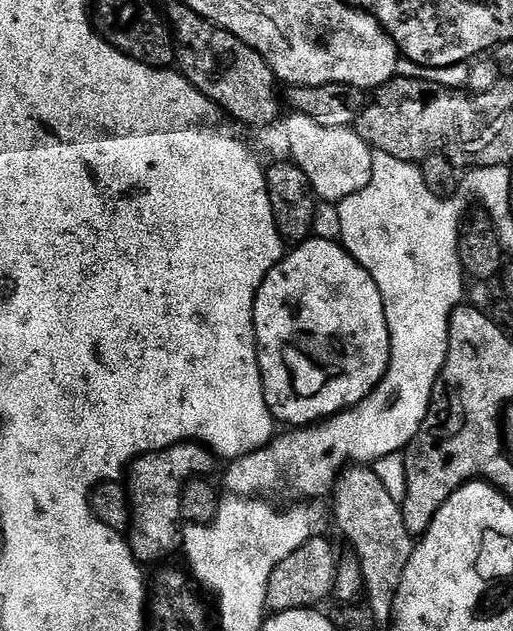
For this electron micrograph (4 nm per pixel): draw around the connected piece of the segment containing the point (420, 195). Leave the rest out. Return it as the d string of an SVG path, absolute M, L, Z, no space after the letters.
M378 151L373 152L373 179L369 179L369 183L365 187L361 187L361 191L357 191L357 195L349 195L349 199L338 202L339 209L339 234L338 240L349 255L353 255L357 259L357 263L361 263L361 267L365 267L369 271L369 275L373 275L373 283L377 283L377 287L381 291L381 303L385 307L385 319L389 323L389 339L391 340L391 362L385 371L385 375L381 379L381 383L377 388L368 395L364 401L357 403L352 409L344 409L342 413L336 413L334 417L322 422L309 425L306 427L295 427L290 431L280 432L272 437L271 442L264 445L261 449L253 449L247 452L244 457L234 458L230 462L231 465L227 469L227 474L223 477L222 488L228 494L237 497L276 499L280 497L283 503L299 503L302 497L323 497L332 492L335 482L339 480L344 469L348 468L352 463L375 463L371 461L383 461L386 457L402 454L408 443L410 443L417 431L421 427L421 423L425 419L425 415L429 411L429 403L431 402L431 392L437 383L437 379L441 375L441 367L447 358L447 344L449 343L449 319L453 315L453 311L464 300L463 297L463 279L465 280L465 272L462 263L459 261L458 241L461 226L461 214L459 215L459 205L455 201L447 201L446 196L429 191L429 187L423 178L422 168L418 164L402 161L401 159L393 159L393 155L385 155Z

